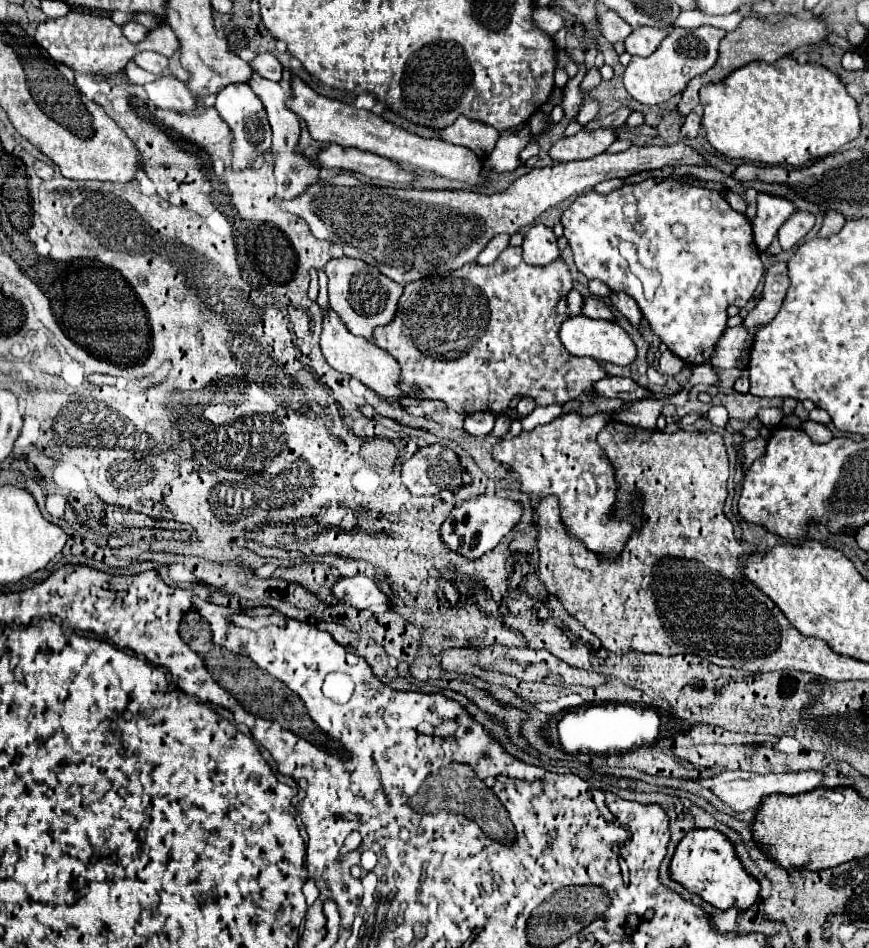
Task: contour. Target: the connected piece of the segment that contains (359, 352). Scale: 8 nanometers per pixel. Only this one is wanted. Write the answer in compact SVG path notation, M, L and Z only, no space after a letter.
M329 310L323 316L321 350L323 350L323 356L325 356L325 360L329 362L331 368L335 368L337 372L343 372L343 374L349 374L349 376L357 378L361 384L365 384L369 390L373 390L387 404L399 406L401 398L415 398L413 394L405 394L403 390L399 390L401 366L397 364L397 360L393 360L391 354L381 350L373 340L365 340L365 338L359 338L359 336L353 336L345 328L345 324L341 320L337 320L337 314L333 314L333 310Z

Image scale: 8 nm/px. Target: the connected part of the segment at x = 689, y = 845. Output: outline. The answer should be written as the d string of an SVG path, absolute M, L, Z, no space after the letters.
M717 830L689 832L677 844L677 850L675 850L675 854L671 858L671 866L669 866L669 876L671 876L671 880L679 882L689 892L701 896L707 904L711 904L719 910L737 908L743 912L757 902L757 894L759 894L759 882L743 870L737 854L735 854L735 848Z

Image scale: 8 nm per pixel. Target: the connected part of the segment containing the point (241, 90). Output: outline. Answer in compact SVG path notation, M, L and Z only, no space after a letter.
M231 84L227 88L223 88L217 94L217 102L215 108L219 112L219 116L229 124L231 132L233 132L233 144L231 144L231 154L233 154L233 164L231 168L235 172L245 170L247 166L251 166L259 156L265 156L271 152L271 126L265 114L265 108L261 104L261 100L253 94L251 86L243 86L243 84Z

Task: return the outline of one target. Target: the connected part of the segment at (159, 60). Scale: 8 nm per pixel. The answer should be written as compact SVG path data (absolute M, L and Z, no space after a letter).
M139 52L135 58L135 64L155 76L161 76L167 70L167 58L157 52Z

